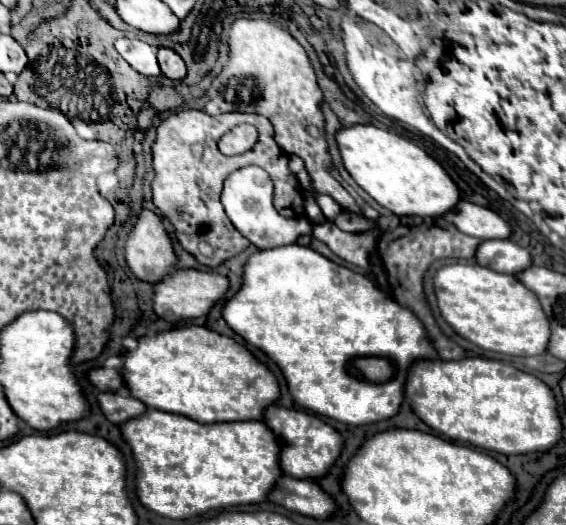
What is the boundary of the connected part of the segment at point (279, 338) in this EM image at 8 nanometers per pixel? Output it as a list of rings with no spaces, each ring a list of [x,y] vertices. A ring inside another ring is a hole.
[[[300,244],[258,250],[248,256],[242,266],[242,288],[224,302],[222,318],[246,344],[260,350],[280,368],[294,404],[352,426],[394,416],[402,406],[402,382],[408,362],[416,358],[436,358],[420,320],[410,310],[396,306],[396,302],[382,294],[364,274],[342,268]],[[366,356],[388,358],[394,376],[388,382],[368,382],[356,366],[358,358]]]

